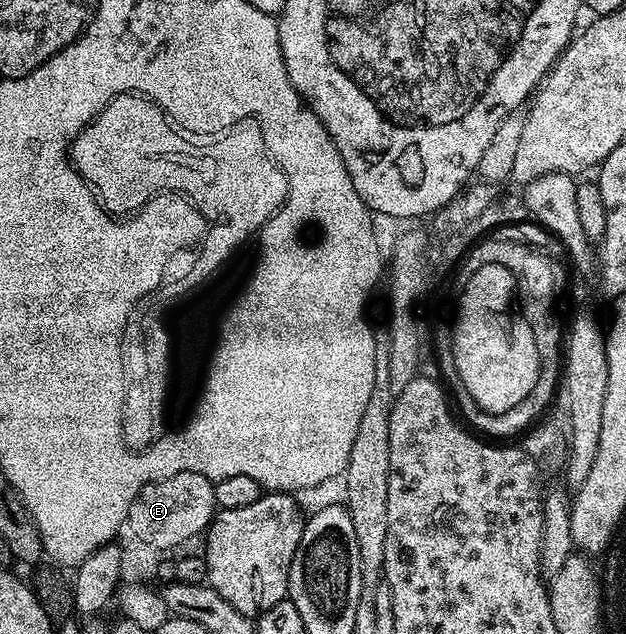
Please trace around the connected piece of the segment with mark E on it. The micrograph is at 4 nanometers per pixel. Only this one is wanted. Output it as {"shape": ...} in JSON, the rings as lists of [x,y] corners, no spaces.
{"shape":[[[187,472],[166,475],[163,481],[148,482],[136,494],[128,509],[128,533],[151,550],[169,552],[197,534],[202,535],[213,521],[217,505],[214,500],[214,483],[203,473]]]}

